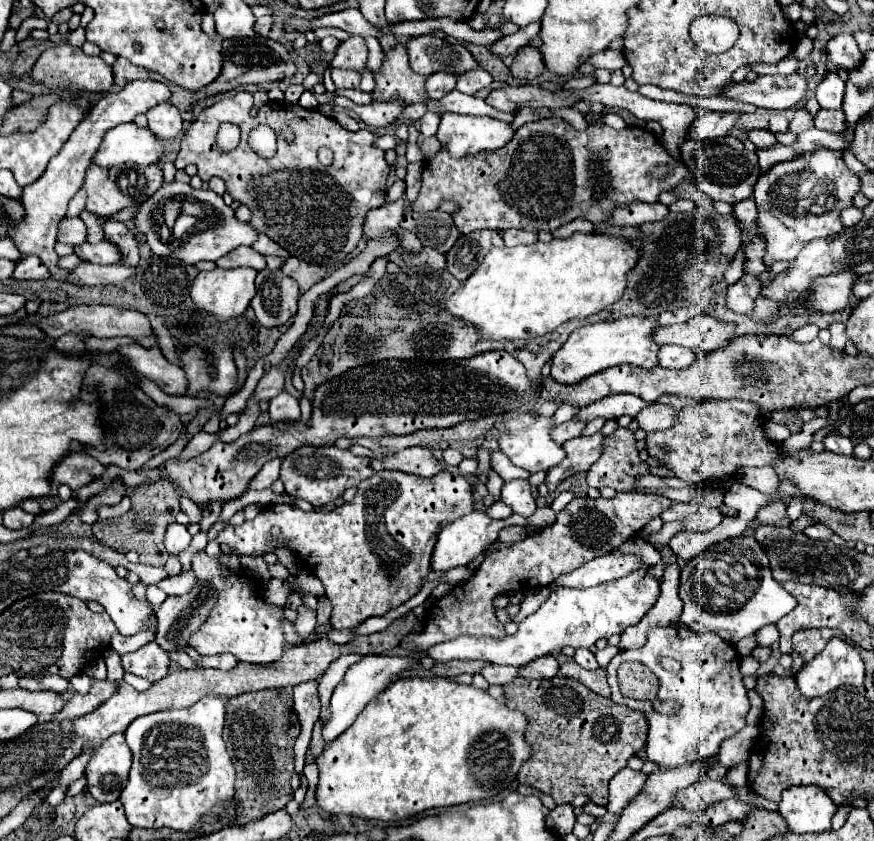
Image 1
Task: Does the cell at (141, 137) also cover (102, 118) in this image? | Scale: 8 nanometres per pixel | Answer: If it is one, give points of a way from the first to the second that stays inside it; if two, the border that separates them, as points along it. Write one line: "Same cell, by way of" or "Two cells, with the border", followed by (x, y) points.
Two cells, with the border (93, 163), (93, 158), (101, 147), (101, 142), (108, 129), (115, 128), (119, 124), (135, 121)

